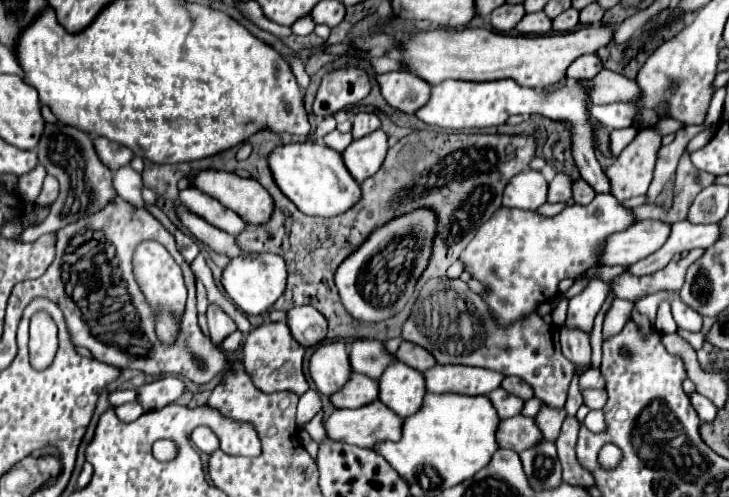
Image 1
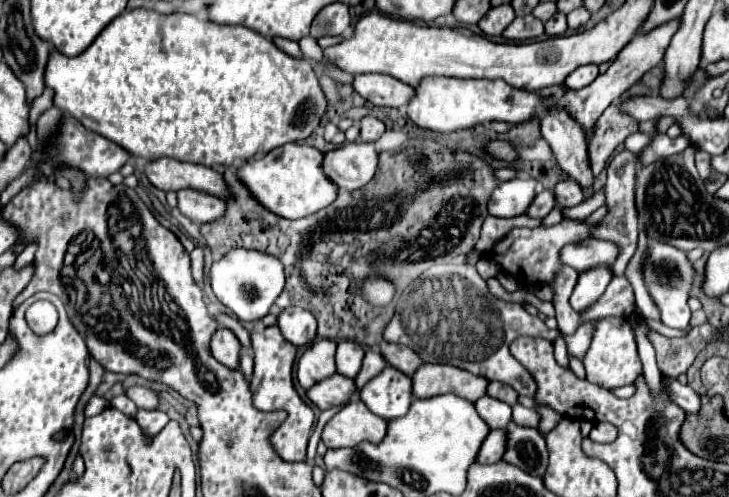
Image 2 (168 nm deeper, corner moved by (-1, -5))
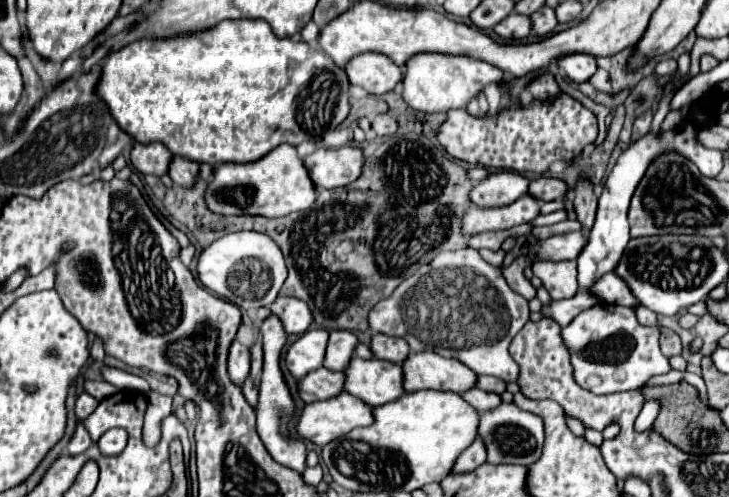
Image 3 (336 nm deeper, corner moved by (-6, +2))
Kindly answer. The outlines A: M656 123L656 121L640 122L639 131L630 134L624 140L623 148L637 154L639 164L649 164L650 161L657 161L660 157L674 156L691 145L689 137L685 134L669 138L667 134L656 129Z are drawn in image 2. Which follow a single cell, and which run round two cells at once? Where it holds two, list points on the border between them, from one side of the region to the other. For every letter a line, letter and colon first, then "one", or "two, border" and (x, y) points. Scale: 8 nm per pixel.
A: two, border (639, 131), (646, 133), (651, 140), (638, 155)

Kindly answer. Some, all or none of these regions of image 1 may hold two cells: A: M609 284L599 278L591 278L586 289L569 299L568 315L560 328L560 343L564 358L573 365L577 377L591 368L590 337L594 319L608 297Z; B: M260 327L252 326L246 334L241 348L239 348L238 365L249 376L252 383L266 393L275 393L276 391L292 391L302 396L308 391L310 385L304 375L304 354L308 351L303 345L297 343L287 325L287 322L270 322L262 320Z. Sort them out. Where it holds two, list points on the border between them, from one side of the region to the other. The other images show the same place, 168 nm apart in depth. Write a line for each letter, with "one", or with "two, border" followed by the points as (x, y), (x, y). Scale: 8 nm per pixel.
A: two, border (561, 328), (578, 329), (588, 336)
B: one

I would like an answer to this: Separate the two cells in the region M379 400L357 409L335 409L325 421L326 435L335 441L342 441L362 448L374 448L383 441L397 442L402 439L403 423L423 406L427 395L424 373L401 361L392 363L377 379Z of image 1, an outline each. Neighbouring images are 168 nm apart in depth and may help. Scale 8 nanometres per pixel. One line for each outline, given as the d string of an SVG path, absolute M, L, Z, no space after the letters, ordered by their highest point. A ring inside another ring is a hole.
M401 361L392 363L377 379L379 401L406 420L423 406L427 395L424 373Z
M379 400L357 409L336 408L333 412L325 421L325 432L335 441L372 449L380 442L397 442L402 439L404 420Z

